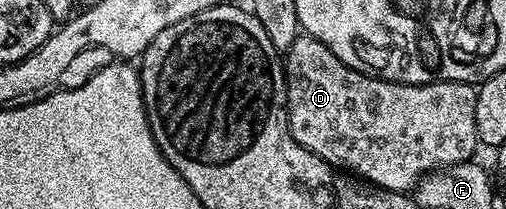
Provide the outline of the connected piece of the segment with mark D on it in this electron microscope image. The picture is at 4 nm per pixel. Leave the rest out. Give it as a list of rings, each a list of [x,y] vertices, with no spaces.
[[[299,34],[292,42],[290,49],[284,53],[284,67],[286,70],[286,117],[292,138],[296,138],[300,146],[312,150],[312,154],[316,154],[336,170],[353,174],[378,188],[409,193],[427,172],[433,172],[435,168],[446,168],[449,164],[462,164],[475,155],[474,151],[479,151],[480,145],[476,134],[476,88],[473,83],[460,80],[436,80],[433,84],[397,84],[375,76],[365,76],[360,74],[360,70],[352,70],[352,66],[344,66],[344,62],[340,62],[340,58],[336,58],[336,54],[332,54],[332,50],[324,46],[324,42],[305,34]]]

